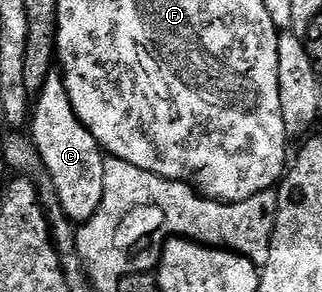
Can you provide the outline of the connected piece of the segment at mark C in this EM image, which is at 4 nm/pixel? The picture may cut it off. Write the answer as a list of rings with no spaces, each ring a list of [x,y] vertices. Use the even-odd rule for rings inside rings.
[[[50,75],[46,85],[35,97],[31,109],[31,136],[33,146],[39,151],[41,164],[53,180],[59,203],[74,223],[84,223],[99,211],[103,199],[103,171],[107,160],[99,142],[75,115],[71,99],[65,93],[65,83],[60,76]]]

